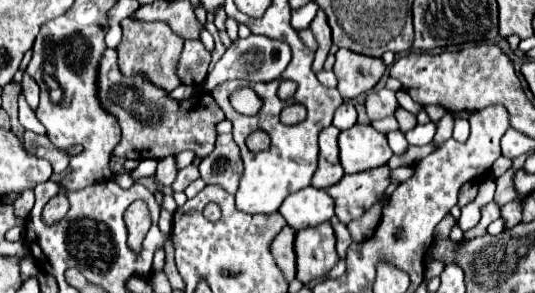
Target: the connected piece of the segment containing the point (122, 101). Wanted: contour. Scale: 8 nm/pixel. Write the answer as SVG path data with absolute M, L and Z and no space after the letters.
M105 50L103 60L99 60L99 104L103 104L103 110L115 116L121 126L121 142L113 154L129 160L159 160L183 150L193 150L195 156L205 158L215 146L215 126L225 120L223 110L207 92L191 96L189 100L171 100L141 76L125 78L117 66L115 50Z

